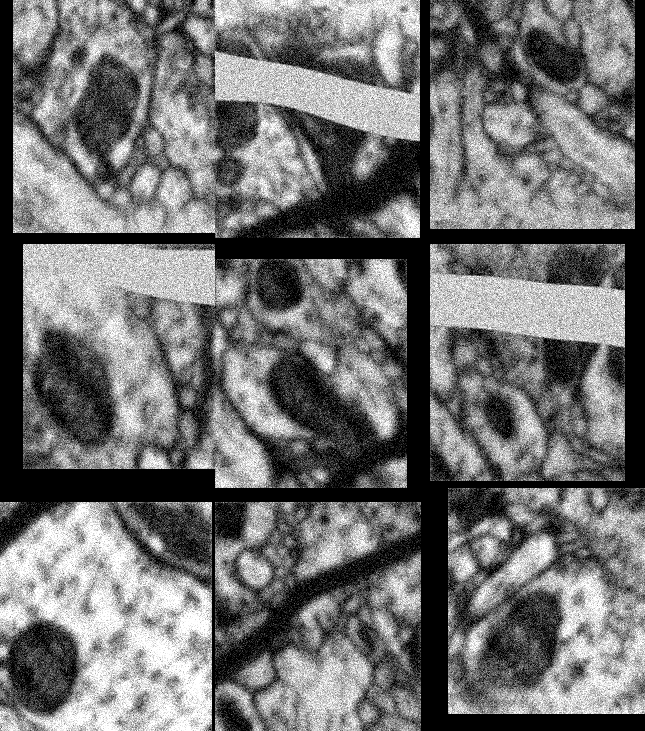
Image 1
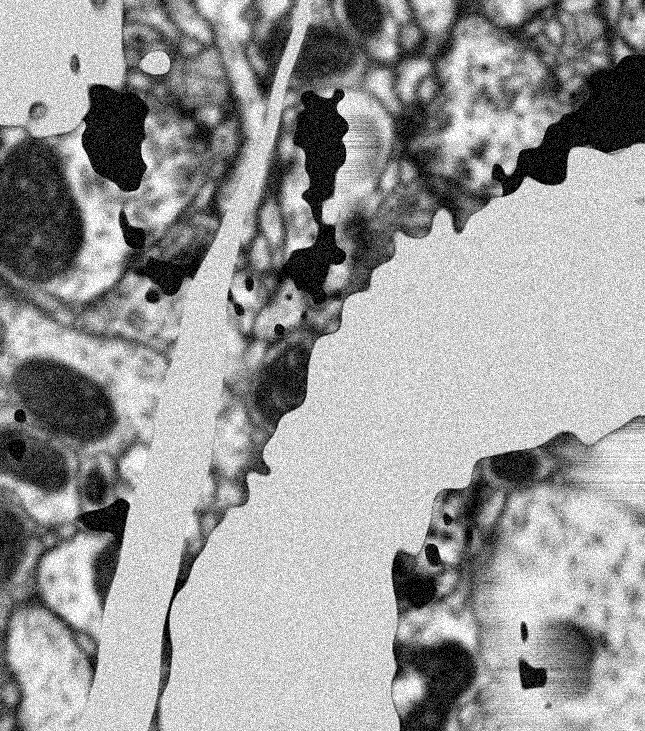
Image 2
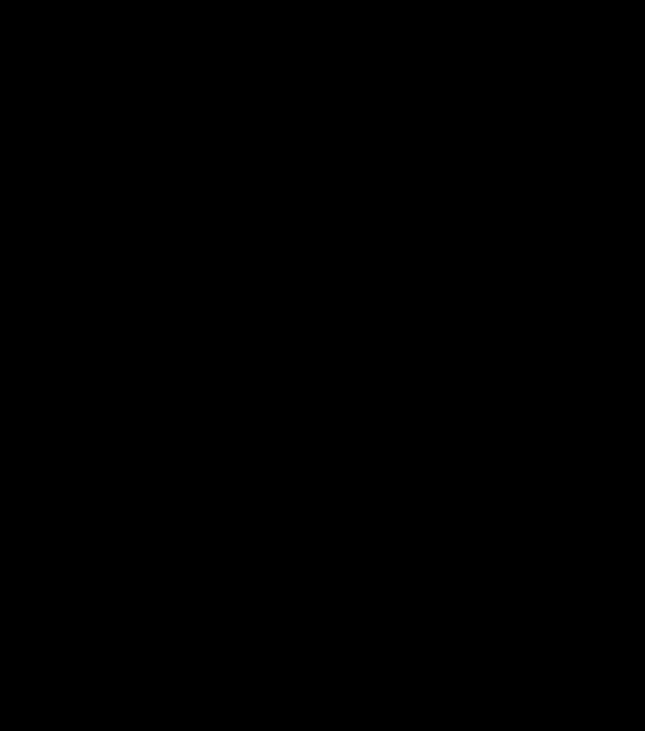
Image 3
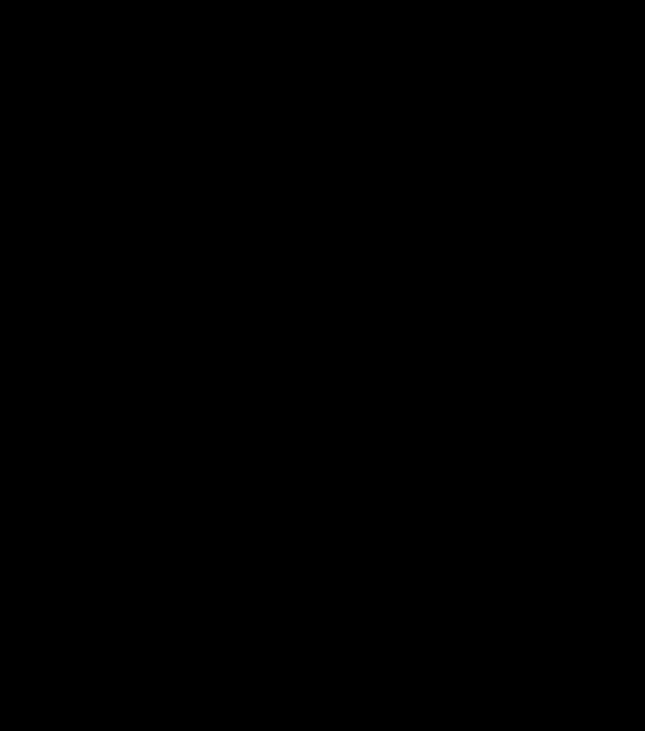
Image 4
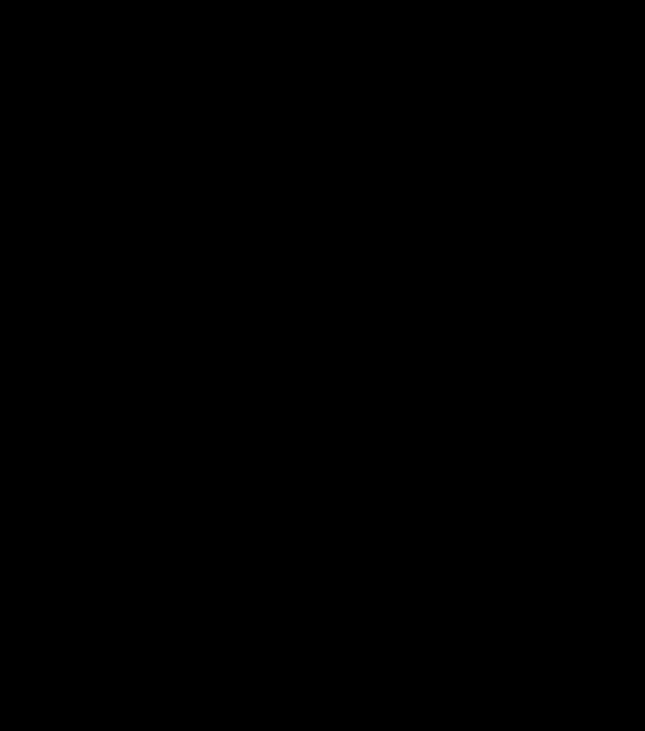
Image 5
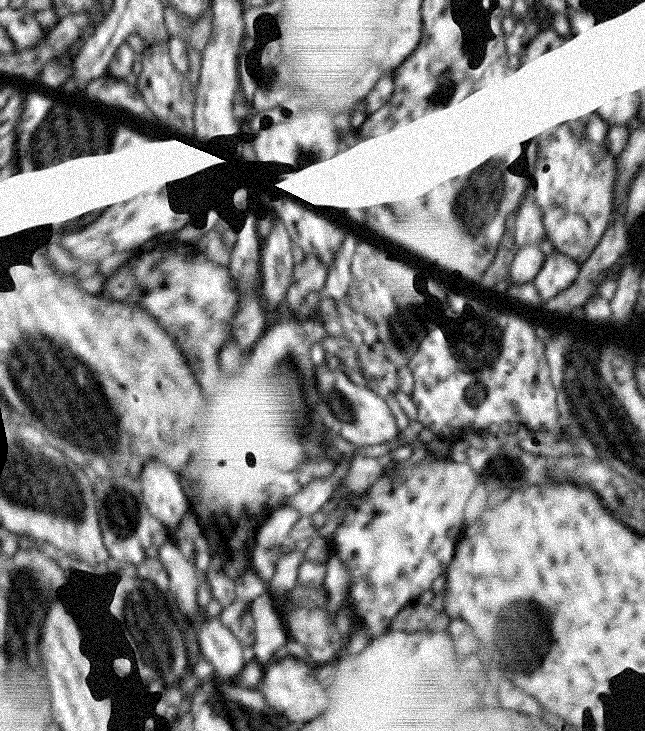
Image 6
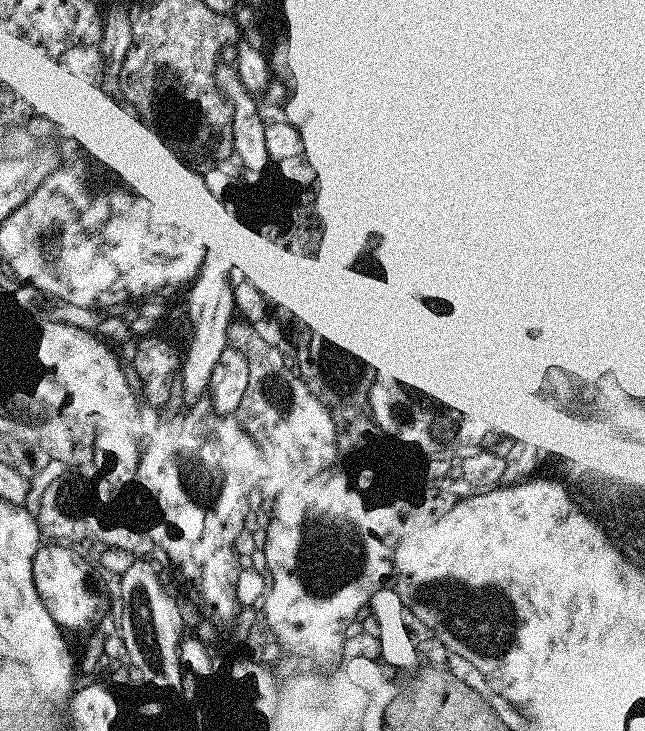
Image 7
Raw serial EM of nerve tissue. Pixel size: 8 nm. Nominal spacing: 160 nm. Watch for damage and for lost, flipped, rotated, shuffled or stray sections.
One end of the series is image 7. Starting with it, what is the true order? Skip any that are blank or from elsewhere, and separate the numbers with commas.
7, 1, 6, 2

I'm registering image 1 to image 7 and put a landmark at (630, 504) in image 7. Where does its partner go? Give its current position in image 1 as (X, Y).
(161, 518)

